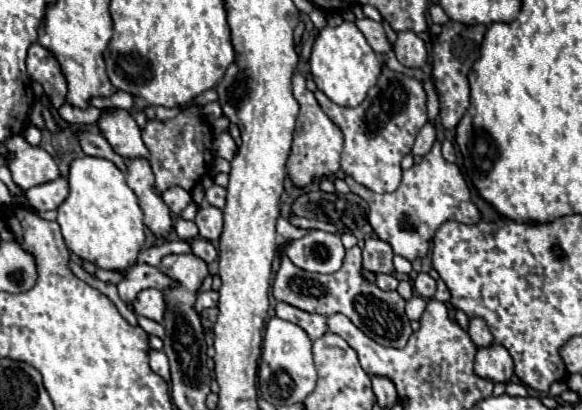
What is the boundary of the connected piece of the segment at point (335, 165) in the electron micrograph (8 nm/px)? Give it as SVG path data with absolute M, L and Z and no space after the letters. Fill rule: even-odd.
M306 65L302 72L293 74L293 96L299 102L299 116L297 116L297 136L293 136L293 148L287 158L287 176L295 188L307 188L315 178L335 178L339 172L339 156L343 148L341 130L323 114L321 106L313 92L306 86L306 75L309 66Z

